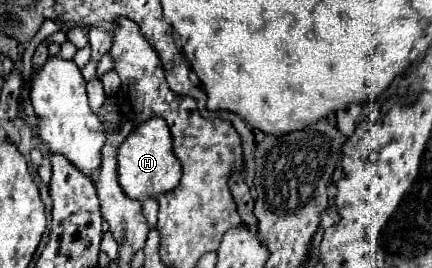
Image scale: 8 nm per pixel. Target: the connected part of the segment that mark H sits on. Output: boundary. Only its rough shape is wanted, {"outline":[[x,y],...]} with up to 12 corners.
{"outline":[[160,117],[118,147],[118,183],[132,199],[172,191],[180,163]]}

